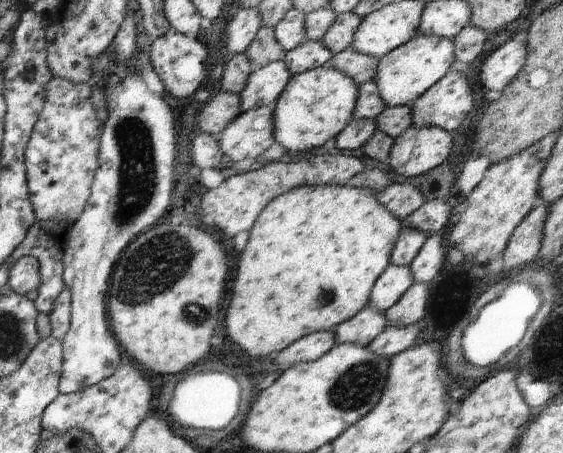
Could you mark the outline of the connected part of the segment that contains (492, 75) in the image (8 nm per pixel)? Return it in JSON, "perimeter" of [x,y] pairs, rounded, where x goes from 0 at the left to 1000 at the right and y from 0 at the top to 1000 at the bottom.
{"perimeter":[[[908,86],[872,115],[854,141],[854,185],[865,199],[890,203],[933,146],[934,95]]]}

